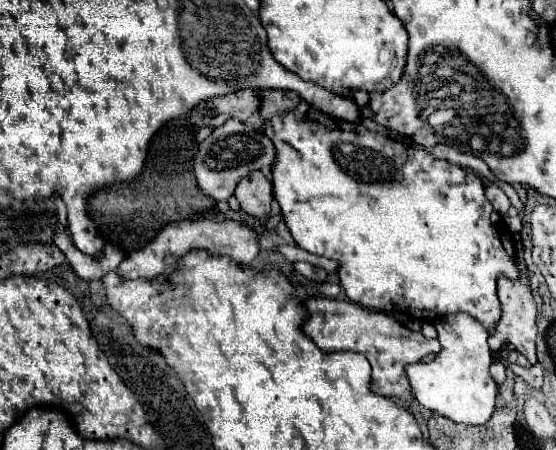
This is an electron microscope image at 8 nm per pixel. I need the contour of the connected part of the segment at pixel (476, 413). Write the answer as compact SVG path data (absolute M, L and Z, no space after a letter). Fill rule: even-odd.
M445 315L435 323L438 340L442 346L439 355L431 363L407 365L407 377L411 381L415 399L433 413L449 417L463 425L483 425L495 411L499 385L493 381L489 367L493 363L489 351L487 329L469 315Z

